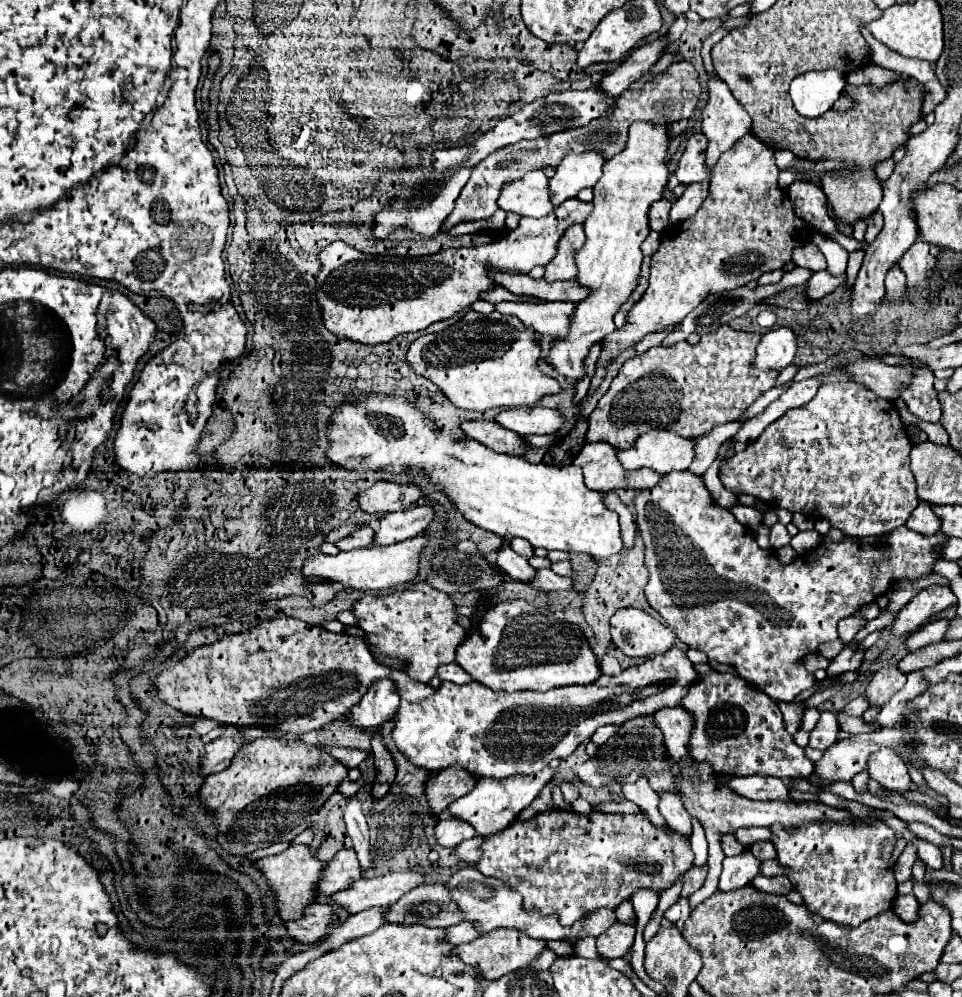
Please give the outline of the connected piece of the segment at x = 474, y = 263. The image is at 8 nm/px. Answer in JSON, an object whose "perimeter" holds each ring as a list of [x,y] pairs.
{"perimeter":[[[568,199],[548,217],[522,217],[518,229],[482,247],[446,249],[428,257],[370,255],[336,241],[320,253],[322,271],[316,277],[316,301],[326,327],[340,339],[368,345],[394,339],[398,333],[422,331],[428,325],[450,319],[480,299],[482,291],[494,289],[490,269],[502,273],[528,273],[532,267],[546,267],[556,255],[556,245],[572,225],[584,225],[594,205]]]}

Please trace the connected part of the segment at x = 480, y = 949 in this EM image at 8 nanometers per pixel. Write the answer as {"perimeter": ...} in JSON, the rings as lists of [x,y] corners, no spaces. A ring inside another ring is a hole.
{"perimeter":[[[492,929],[492,933],[484,933],[478,939],[474,939],[472,943],[458,945],[456,955],[460,955],[460,959],[468,965],[476,965],[484,973],[484,979],[494,981],[506,973],[528,967],[532,961],[536,961],[540,957],[540,953],[544,949],[546,949],[544,939],[532,939],[520,929]]]}

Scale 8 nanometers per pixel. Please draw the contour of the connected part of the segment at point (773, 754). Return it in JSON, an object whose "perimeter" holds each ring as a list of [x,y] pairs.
{"perimeter":[[[716,671],[702,675],[684,697],[682,707],[696,719],[690,753],[698,761],[708,761],[714,773],[772,775],[780,779],[812,779],[816,775],[814,763],[784,729],[778,705],[760,689],[752,689],[742,677]]]}

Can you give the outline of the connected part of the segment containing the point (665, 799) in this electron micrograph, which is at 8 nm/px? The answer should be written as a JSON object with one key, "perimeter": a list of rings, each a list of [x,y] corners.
{"perimeter":[[[668,791],[660,793],[660,813],[666,819],[670,829],[674,829],[682,837],[690,837],[692,819],[690,819],[690,813],[686,811],[682,799],[676,793],[668,793]]]}

